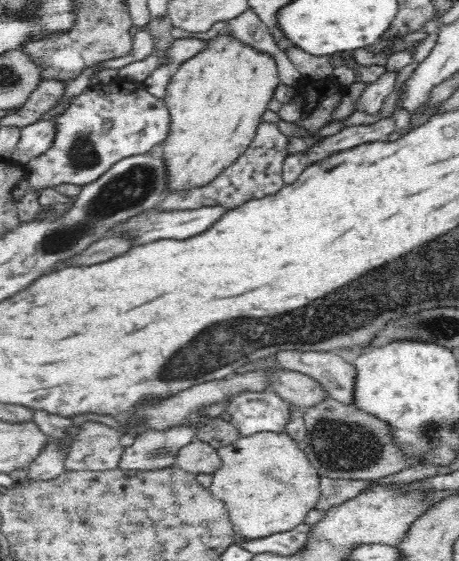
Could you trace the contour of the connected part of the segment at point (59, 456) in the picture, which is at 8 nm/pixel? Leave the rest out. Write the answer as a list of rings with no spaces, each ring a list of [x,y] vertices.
[[[51,441],[30,464],[27,480],[46,481],[64,472],[64,460],[68,449],[61,451],[57,442]]]

